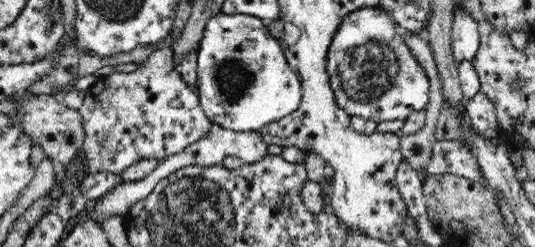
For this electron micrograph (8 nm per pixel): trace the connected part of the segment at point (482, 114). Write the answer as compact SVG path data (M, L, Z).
M479 90L470 100L466 100L467 114L471 122L485 137L495 138L499 134L499 120L495 104Z

